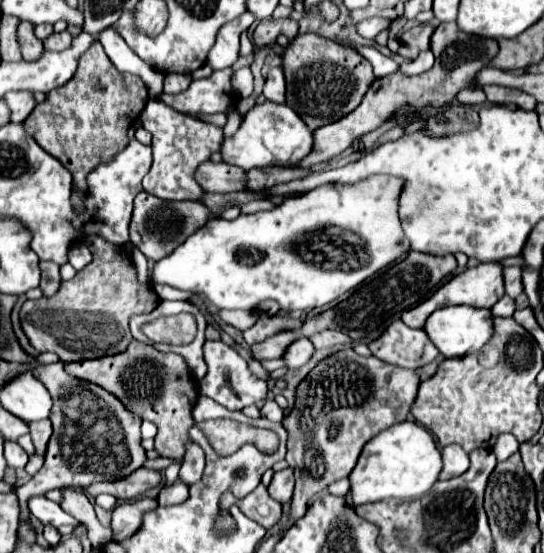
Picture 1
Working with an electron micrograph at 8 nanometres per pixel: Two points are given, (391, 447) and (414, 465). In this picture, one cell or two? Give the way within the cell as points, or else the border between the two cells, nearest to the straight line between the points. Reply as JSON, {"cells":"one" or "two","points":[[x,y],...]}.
{"cells":"one","points":[[403,457]]}

